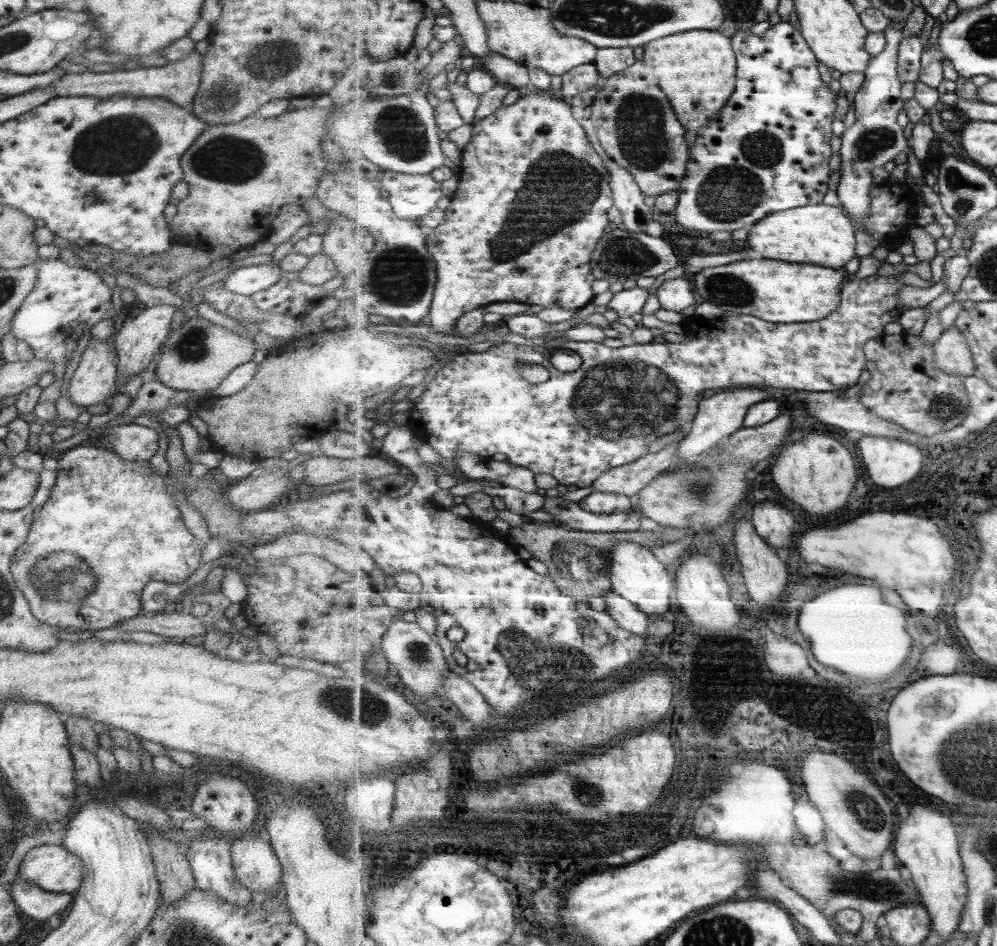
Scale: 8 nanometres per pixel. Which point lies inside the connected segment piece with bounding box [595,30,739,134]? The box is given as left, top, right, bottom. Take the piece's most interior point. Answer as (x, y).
(698, 69)

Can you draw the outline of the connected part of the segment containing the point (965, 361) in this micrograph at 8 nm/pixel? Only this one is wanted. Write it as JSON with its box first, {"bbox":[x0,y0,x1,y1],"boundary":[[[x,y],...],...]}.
{"bbox":[935,326,977,377],"boundary":[[[951,326],[935,344],[938,353],[937,363],[947,373],[969,377],[977,374],[977,362],[970,341],[958,330]]]}

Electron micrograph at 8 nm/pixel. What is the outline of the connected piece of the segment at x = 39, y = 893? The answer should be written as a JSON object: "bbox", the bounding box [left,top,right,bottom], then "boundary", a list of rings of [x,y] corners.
{"bbox":[11,876,74,920],"boundary":[[[18,876],[16,883],[11,884],[11,897],[23,916],[46,920],[53,914],[65,911],[72,904],[74,894],[48,892]]]}

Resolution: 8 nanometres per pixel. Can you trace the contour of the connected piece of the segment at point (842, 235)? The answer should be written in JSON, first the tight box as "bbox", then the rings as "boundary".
{"bbox":[749,204,858,269],"boundary":[[[816,204],[794,208],[768,216],[756,224],[749,234],[754,250],[770,260],[790,260],[794,264],[818,264],[826,268],[844,269],[858,257],[856,228],[841,207]]]}

